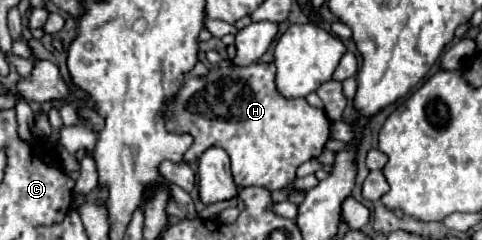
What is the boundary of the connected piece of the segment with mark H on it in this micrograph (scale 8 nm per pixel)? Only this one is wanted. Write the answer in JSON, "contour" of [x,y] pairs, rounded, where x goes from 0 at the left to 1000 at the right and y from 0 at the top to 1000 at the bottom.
{"contour":[[[523,263],[515,279],[461,271],[440,279],[427,321],[390,329],[369,379],[361,429],[349,446],[349,538],[365,554],[394,554],[402,571],[398,613],[386,629],[386,679],[411,663],[423,613],[465,613],[481,663],[481,729],[494,779],[544,771],[556,796],[598,779],[614,746],[614,704],[639,671],[668,646],[672,604],[685,579],[685,496],[672,454],[639,438],[635,413],[589,413],[573,379],[573,271],[568,263]]]}

